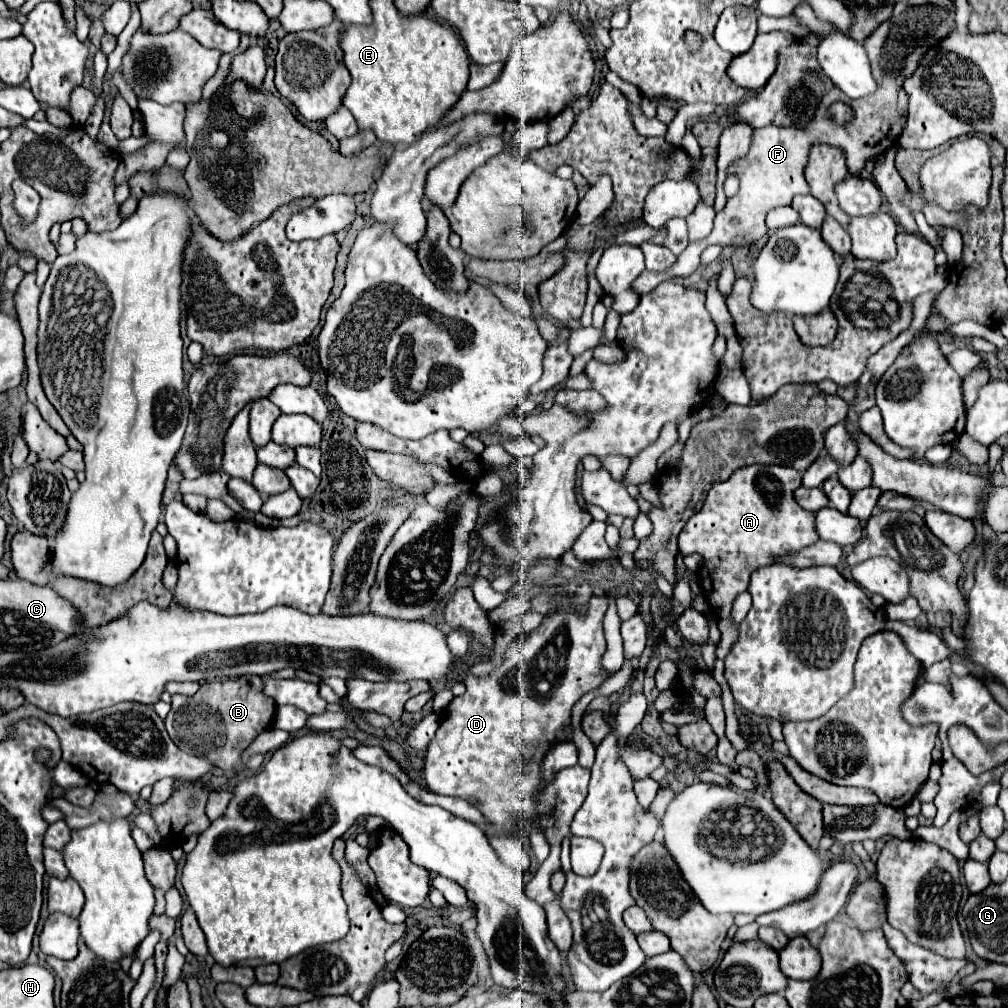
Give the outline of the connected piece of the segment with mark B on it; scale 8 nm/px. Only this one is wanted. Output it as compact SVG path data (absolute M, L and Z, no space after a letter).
M240 676L224 682L208 682L200 686L194 696L172 696L172 710L164 724L174 744L190 754L210 754L216 758L216 766L222 770L232 770L242 750L246 750L252 740L274 724L276 702L262 694L260 676Z

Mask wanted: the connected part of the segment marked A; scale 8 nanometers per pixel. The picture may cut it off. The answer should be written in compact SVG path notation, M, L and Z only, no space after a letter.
M744 466L726 482L710 488L702 510L696 512L680 532L680 554L688 556L690 552L698 552L704 558L698 580L708 604L720 620L718 630L722 638L716 648L718 660L724 660L738 640L738 624L730 622L730 610L734 598L748 588L750 574L764 564L772 564L772 556L798 552L818 540L814 514L800 508L792 496L800 484L802 474L790 466Z

